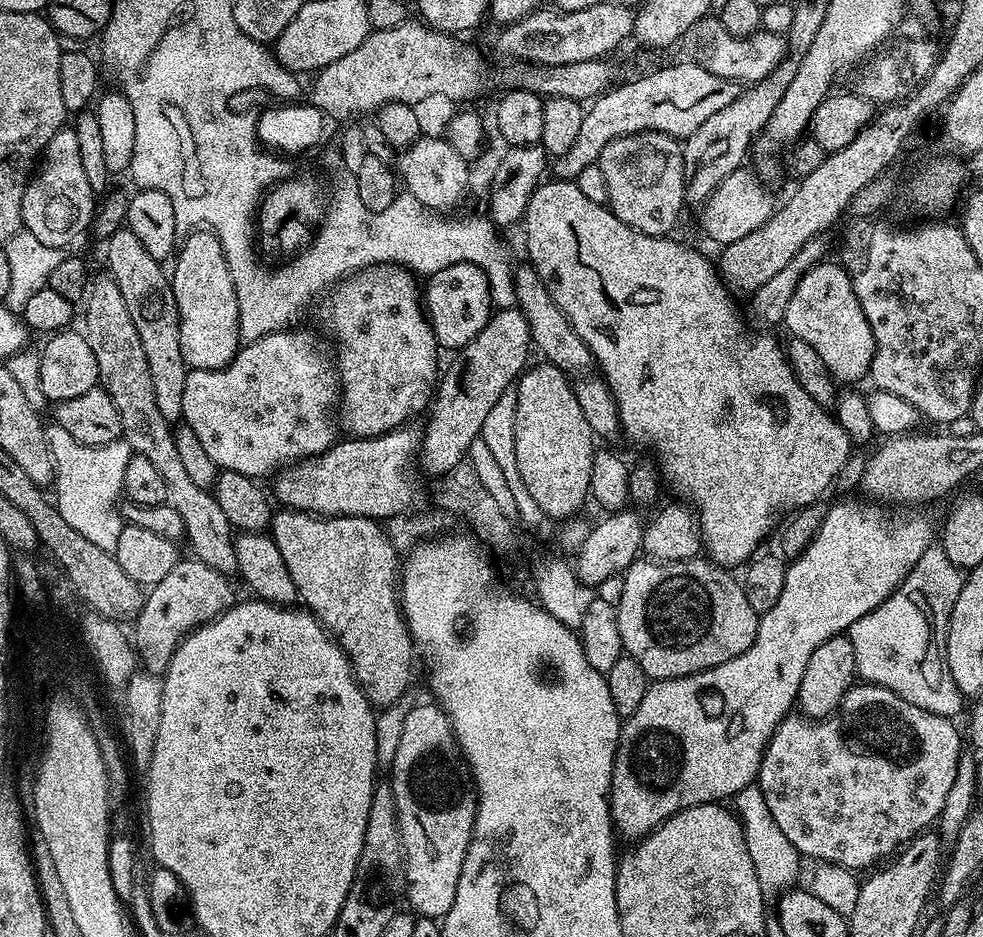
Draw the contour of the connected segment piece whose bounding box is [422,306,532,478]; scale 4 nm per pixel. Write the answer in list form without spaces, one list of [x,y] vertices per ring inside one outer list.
[[[502,308],[488,321],[478,338],[459,353],[460,365],[445,376],[443,373],[427,413],[428,425],[422,428],[424,468],[430,475],[443,478],[467,457],[470,444],[479,437],[482,422],[486,422],[486,413],[525,371],[531,344],[530,326],[520,309]]]

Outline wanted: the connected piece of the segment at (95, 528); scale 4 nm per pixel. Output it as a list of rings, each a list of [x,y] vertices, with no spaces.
[[[55,422],[45,427],[44,437],[56,471],[54,503],[62,518],[66,518],[66,523],[73,530],[78,530],[86,542],[94,542],[94,546],[115,553],[122,518],[117,509],[116,512],[112,509],[112,503],[124,491],[126,466],[134,455],[131,446],[123,438],[109,444],[86,446],[78,442],[78,438],[70,438],[69,432],[62,430],[62,426]]]

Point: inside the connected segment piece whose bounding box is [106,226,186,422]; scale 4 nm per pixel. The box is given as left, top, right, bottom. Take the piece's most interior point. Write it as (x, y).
(146, 289)

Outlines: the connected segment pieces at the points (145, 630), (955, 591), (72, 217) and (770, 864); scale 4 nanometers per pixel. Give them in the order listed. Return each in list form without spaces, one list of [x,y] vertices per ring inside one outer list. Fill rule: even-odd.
[[[177,559],[174,570],[170,570],[162,582],[147,589],[142,610],[136,615],[135,655],[146,673],[167,672],[172,655],[184,637],[221,616],[233,603],[232,584],[228,581],[231,579],[225,573],[206,566],[201,560],[187,559]]]
[[[930,546],[918,558],[916,564],[894,591],[878,605],[870,610],[858,622],[854,622],[846,633],[852,646],[852,657],[856,663],[856,676],[861,681],[877,684],[918,706],[927,712],[939,716],[956,718],[960,707],[966,704],[965,697],[960,695],[958,686],[950,674],[948,665],[948,623],[954,610],[954,602],[958,602],[958,594],[962,594],[965,573],[944,553],[943,547]]]
[[[65,126],[58,134],[47,143],[44,149],[38,169],[31,177],[23,194],[23,218],[21,223],[28,231],[34,234],[38,242],[43,242],[55,248],[64,248],[70,243],[83,229],[89,229],[93,223],[96,213],[96,193],[86,179],[86,174],[82,169],[82,158],[79,157],[78,138],[75,129]]]
[[[750,783],[736,793],[734,811],[740,818],[740,825],[746,838],[746,850],[750,850],[750,858],[754,861],[754,870],[758,870],[758,882],[762,886],[765,897],[776,898],[797,887],[796,879],[800,876],[800,851],[782,834],[778,822],[770,814],[770,806],[766,806],[766,798],[755,783]]]

